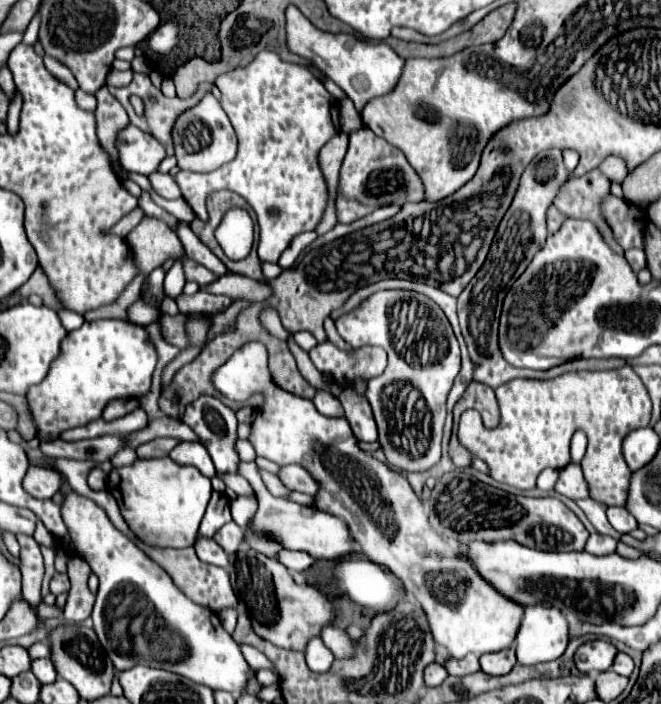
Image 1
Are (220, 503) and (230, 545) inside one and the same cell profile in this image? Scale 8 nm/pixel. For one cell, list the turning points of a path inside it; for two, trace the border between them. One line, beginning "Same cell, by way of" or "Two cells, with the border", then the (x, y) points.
Two cells, with the border (213, 539), (215, 533), (219, 531), (219, 529), (223, 527), (223, 525), (230, 523), (232, 520)

